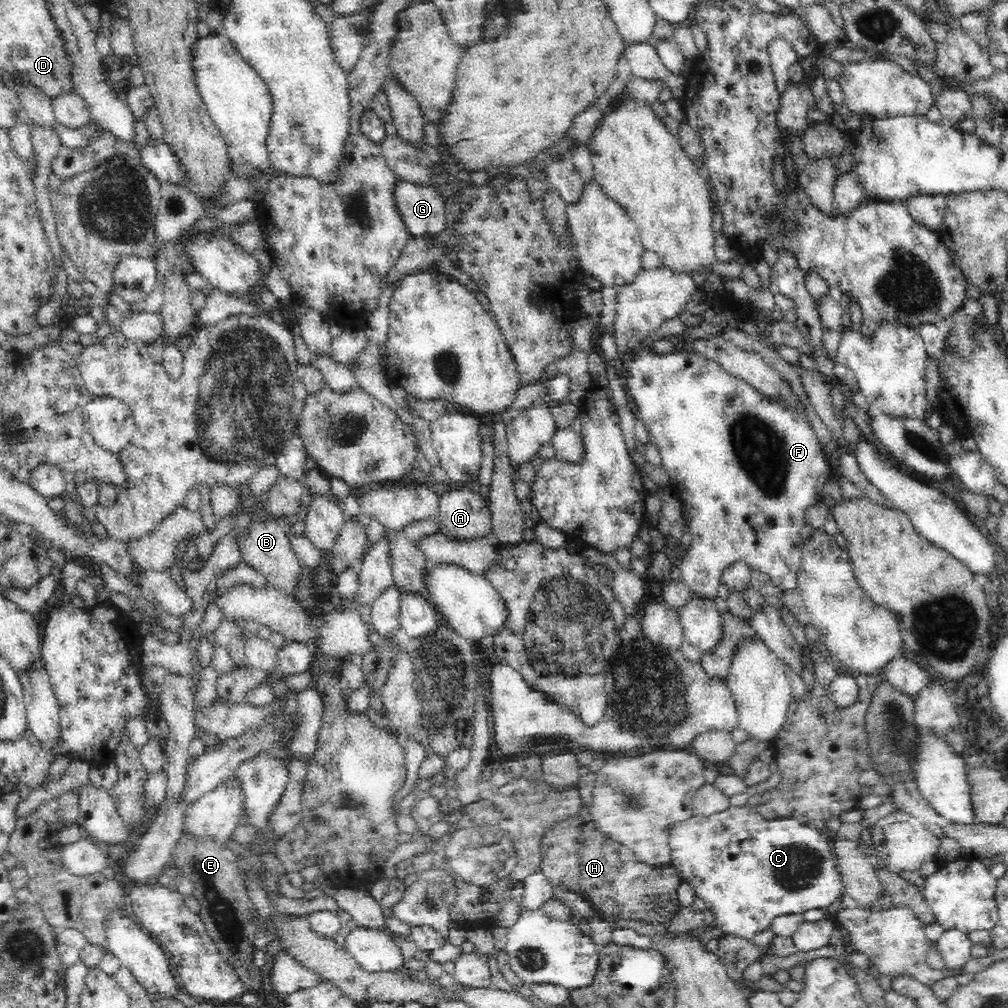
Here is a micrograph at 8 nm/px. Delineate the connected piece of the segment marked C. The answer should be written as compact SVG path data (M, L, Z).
M748 804L743 806L730 805L730 809L726 810L726 812L722 812L722 814L714 814L714 816L710 816L710 818L694 816L690 818L690 822L682 822L677 829L673 830L673 833L670 835L672 856L670 866L678 870L682 881L688 882L696 896L706 903L706 908L714 913L714 917L716 917L715 926L718 927L718 930L722 931L723 934L751 940L757 932L769 929L775 918L784 915L801 915L802 912L812 910L812 908L833 909L837 904L840 904L842 896L848 895L848 893L846 893L845 876L842 875L841 868L838 866L837 856L828 843L829 840L826 836L809 824L802 824L798 820L792 818L780 818L774 821L766 821L757 812L755 807Z

